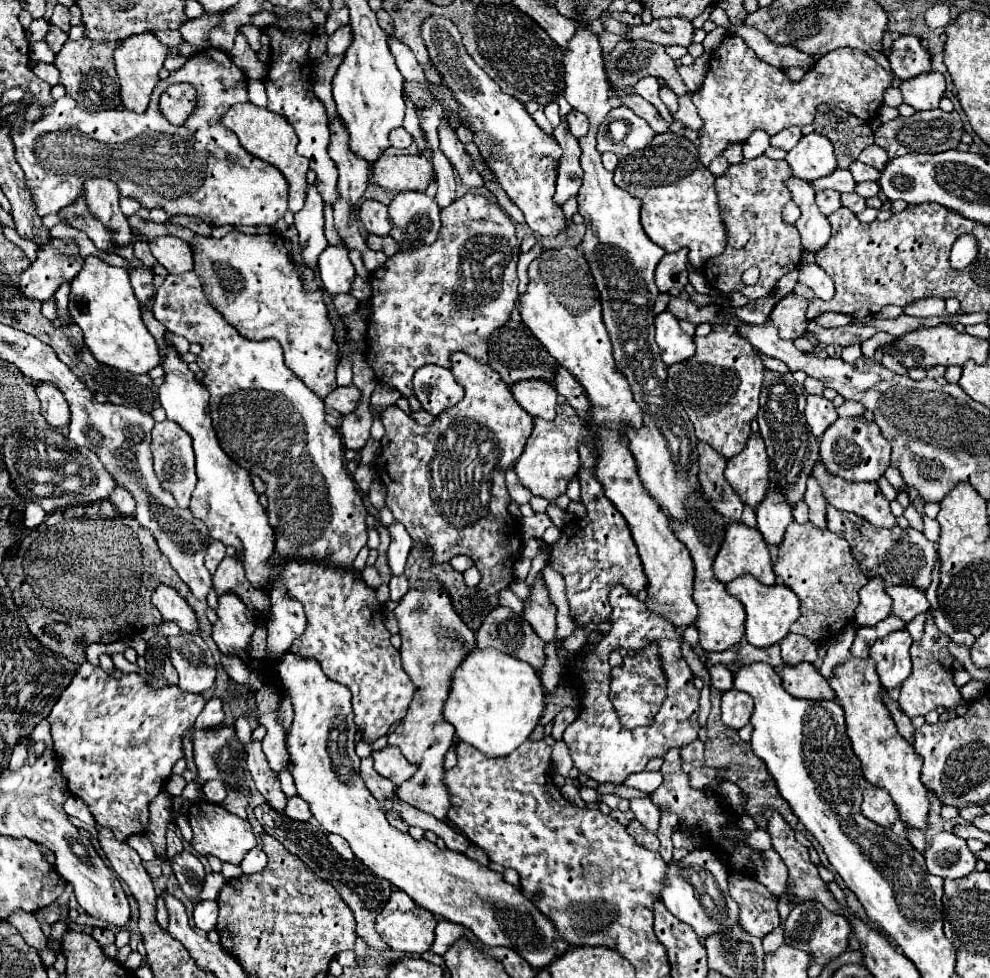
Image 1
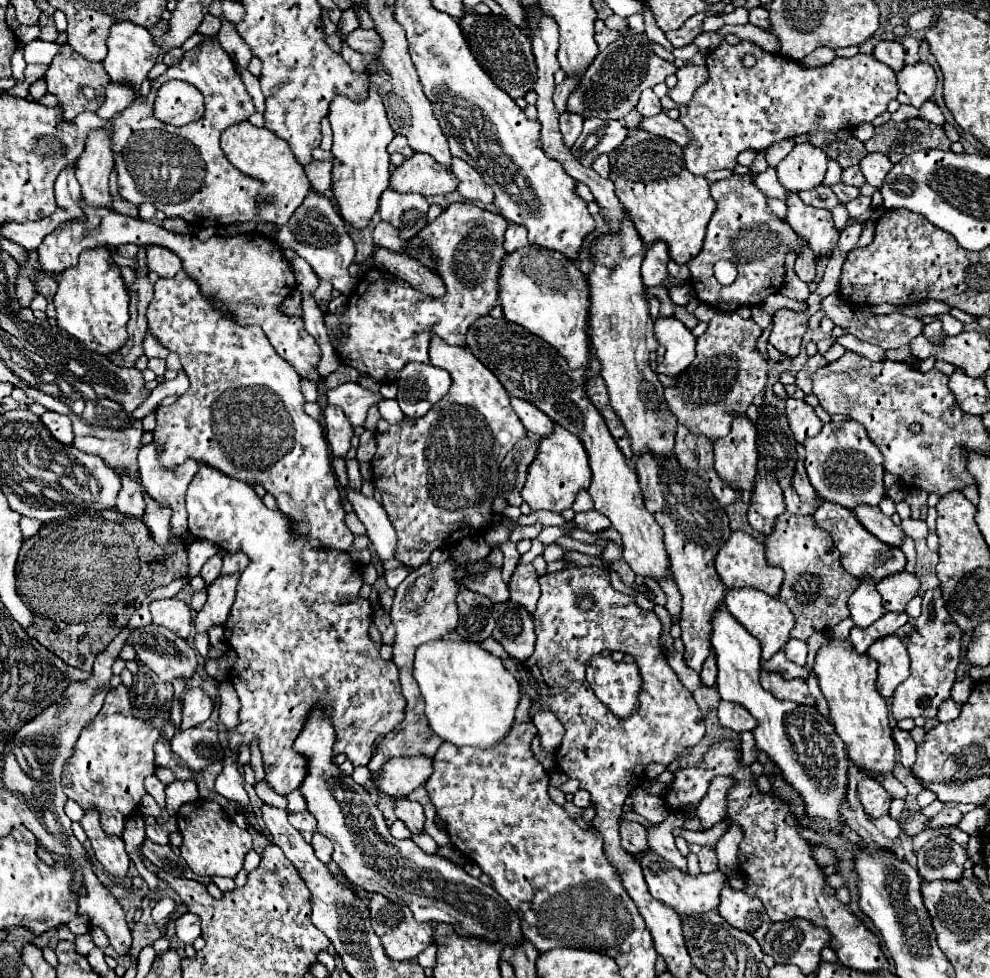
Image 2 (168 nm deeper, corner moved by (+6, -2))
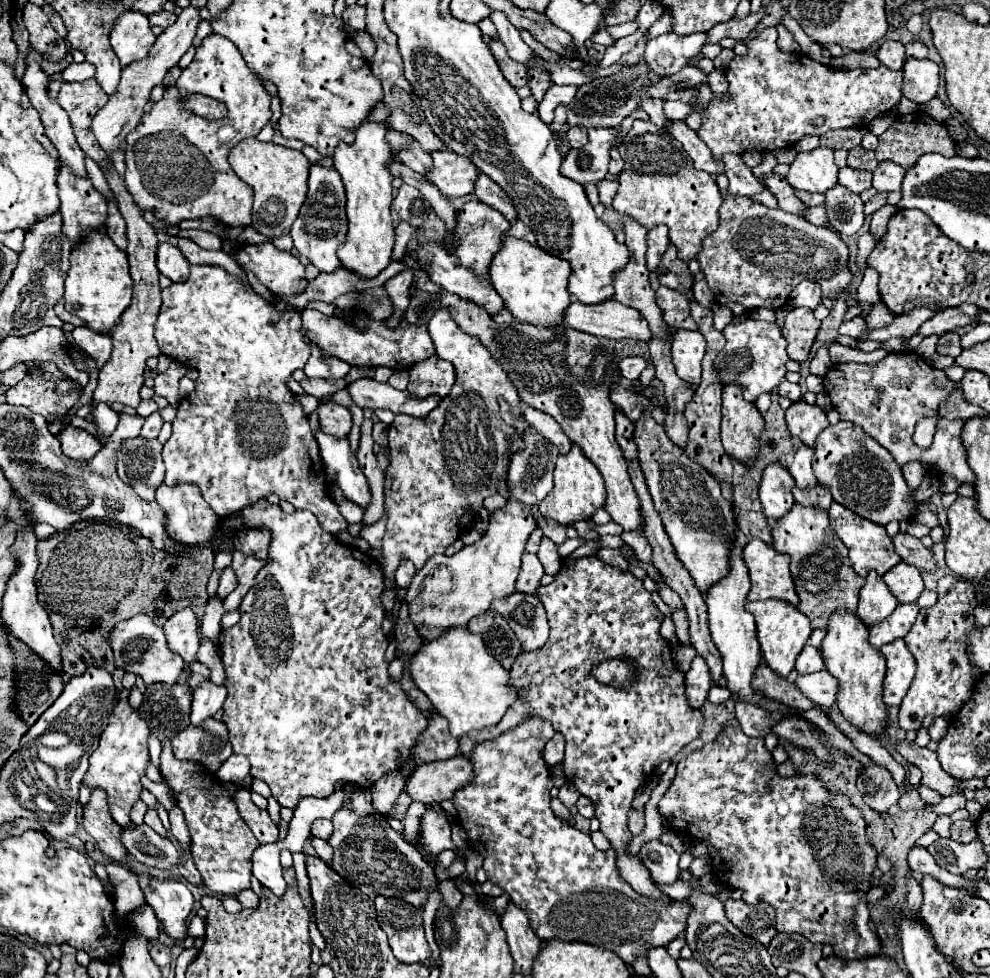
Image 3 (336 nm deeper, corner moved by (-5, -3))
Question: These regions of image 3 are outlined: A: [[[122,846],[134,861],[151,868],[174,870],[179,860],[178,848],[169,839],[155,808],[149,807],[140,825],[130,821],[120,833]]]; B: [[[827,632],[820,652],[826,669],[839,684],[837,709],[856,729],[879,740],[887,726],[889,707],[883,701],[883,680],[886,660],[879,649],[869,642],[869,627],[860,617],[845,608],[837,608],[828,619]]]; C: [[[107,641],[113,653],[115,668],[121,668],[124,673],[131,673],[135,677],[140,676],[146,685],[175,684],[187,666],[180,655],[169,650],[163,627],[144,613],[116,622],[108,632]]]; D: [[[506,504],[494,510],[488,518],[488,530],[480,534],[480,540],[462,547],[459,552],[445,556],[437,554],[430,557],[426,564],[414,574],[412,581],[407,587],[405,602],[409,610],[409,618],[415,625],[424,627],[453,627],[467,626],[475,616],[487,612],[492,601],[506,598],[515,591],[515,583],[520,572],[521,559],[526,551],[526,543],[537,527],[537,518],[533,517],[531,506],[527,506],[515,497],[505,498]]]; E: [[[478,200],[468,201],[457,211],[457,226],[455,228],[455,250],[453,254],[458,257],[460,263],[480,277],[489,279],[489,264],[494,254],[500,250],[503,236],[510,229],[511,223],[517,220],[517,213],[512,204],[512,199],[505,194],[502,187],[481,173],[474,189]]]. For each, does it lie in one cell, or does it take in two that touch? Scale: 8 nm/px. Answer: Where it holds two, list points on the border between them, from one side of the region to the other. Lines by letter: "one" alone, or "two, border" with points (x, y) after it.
A: two, border (143, 823), (147, 823), (162, 835), (168, 836)
B: one
C: one
D: one
E: two, border (477, 200), (494, 207), (511, 222)

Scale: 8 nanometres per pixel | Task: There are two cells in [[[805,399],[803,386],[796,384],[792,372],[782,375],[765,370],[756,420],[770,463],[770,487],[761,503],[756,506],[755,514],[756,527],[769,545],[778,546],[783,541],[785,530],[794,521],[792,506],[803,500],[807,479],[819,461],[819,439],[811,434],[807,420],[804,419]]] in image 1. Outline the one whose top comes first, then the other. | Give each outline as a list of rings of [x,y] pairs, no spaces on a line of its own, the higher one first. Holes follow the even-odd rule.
[[[765,370],[756,420],[770,463],[770,487],[783,493],[792,506],[803,500],[807,479],[819,461],[819,439],[811,434],[807,420],[804,419],[805,399],[803,386],[796,384],[792,372],[782,375],[776,371]]]
[[[769,487],[761,503],[756,506],[756,527],[770,545],[778,546],[783,541],[785,530],[794,521],[792,505],[777,488]]]

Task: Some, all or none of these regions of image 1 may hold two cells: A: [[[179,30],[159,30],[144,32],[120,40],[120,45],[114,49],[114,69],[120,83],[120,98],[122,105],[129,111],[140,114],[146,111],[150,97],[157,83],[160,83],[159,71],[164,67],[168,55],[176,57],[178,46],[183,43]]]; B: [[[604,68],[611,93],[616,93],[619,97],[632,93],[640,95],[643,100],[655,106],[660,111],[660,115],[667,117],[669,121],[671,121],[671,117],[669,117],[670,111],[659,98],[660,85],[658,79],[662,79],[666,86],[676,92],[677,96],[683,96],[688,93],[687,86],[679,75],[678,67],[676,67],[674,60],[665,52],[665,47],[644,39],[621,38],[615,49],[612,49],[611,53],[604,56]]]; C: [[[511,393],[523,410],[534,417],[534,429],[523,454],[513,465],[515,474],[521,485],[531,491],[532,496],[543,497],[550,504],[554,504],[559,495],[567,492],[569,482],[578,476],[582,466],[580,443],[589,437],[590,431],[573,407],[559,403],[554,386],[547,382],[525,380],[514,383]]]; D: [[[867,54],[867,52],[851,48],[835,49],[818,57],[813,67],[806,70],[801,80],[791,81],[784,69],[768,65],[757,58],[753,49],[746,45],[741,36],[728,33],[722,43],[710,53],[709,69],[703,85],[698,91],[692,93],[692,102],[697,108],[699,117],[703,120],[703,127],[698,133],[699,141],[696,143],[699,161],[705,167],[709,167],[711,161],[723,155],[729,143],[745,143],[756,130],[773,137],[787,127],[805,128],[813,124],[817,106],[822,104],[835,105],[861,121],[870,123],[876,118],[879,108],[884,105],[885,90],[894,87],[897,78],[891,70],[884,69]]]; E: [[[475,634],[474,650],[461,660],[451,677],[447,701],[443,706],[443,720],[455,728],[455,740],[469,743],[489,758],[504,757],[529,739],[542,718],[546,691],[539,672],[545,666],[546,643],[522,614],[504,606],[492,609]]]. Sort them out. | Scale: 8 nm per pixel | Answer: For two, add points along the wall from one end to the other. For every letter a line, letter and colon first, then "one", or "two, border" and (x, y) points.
A: two, border (154, 32), (169, 48), (169, 54)
B: two, border (658, 78), (655, 76), (641, 78), (634, 85), (633, 92)
C: two, border (559, 403), (551, 420), (540, 417), (534, 418)
D: one
E: two, border (476, 646), (489, 646), (507, 652), (528, 663), (538, 673)

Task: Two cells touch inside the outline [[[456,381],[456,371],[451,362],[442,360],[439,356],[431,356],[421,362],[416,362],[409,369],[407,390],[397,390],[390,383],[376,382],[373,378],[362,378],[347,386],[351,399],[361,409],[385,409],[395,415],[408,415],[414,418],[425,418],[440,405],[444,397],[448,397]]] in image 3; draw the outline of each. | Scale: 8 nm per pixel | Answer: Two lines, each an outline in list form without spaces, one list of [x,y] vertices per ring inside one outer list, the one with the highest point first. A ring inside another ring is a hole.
[[[434,355],[410,367],[407,390],[416,398],[427,398],[435,394],[444,399],[452,391],[455,381],[453,364]]]
[[[362,378],[347,386],[351,399],[361,409],[385,409],[395,415],[425,418],[440,405],[441,397],[435,394],[427,398],[416,398],[408,390],[397,390],[390,383],[376,382],[373,378]]]

